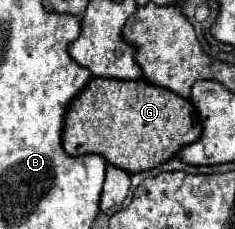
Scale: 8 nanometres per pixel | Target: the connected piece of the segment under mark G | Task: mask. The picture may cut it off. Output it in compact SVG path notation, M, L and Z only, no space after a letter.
M93 78L81 94L71 102L65 114L63 148L71 156L101 154L109 164L135 174L157 168L171 160L183 146L189 146L201 138L201 118L187 98L175 92L155 86L149 80L115 80L115 78Z

